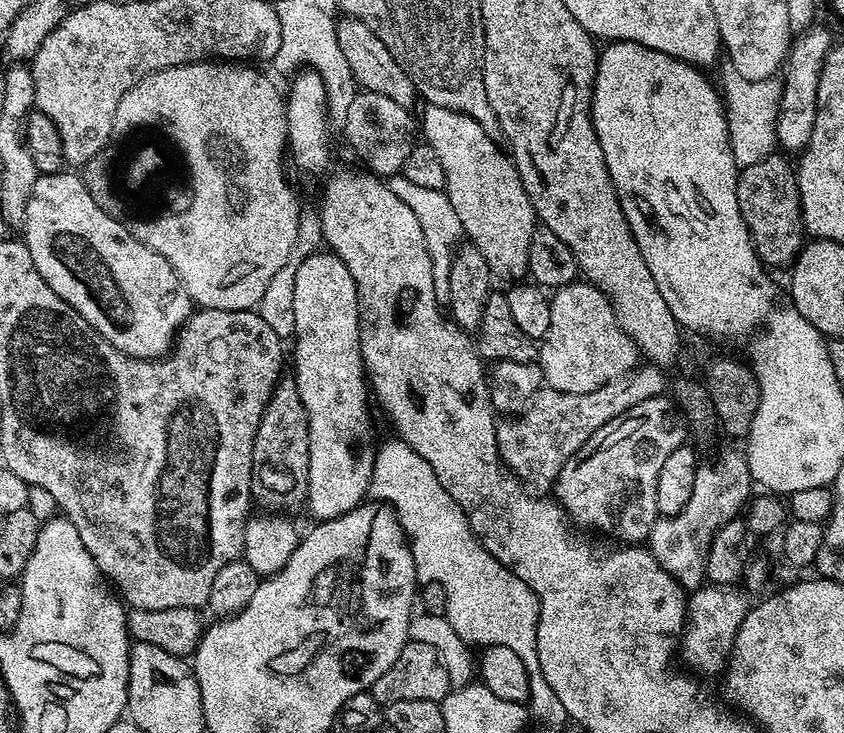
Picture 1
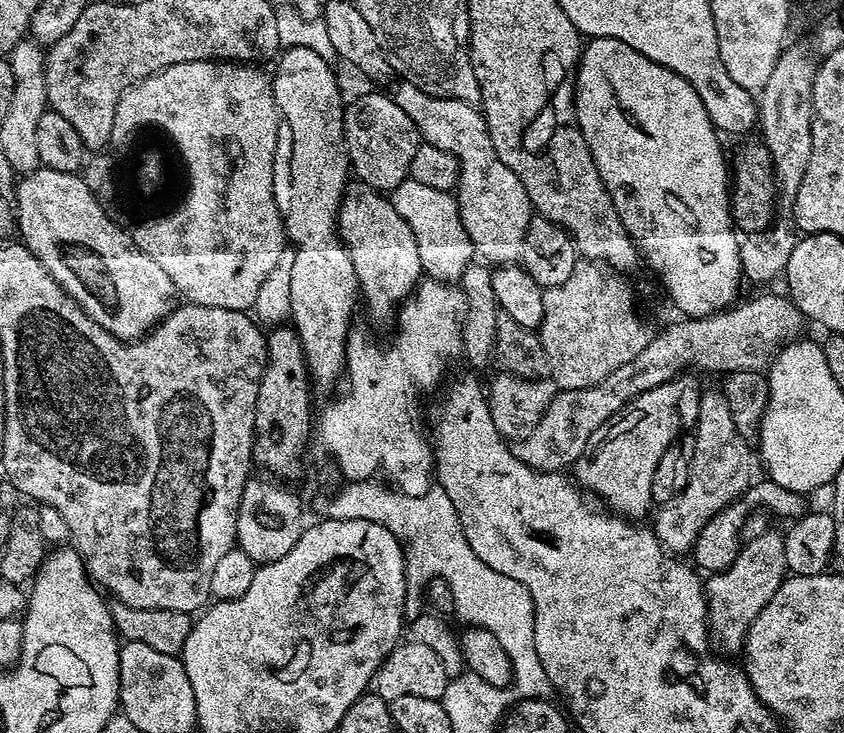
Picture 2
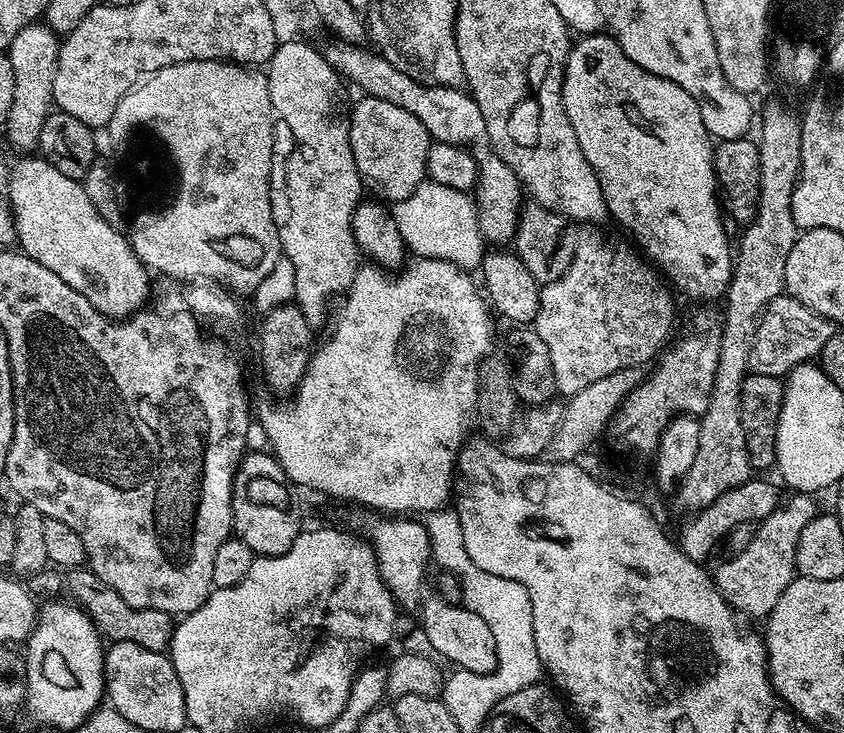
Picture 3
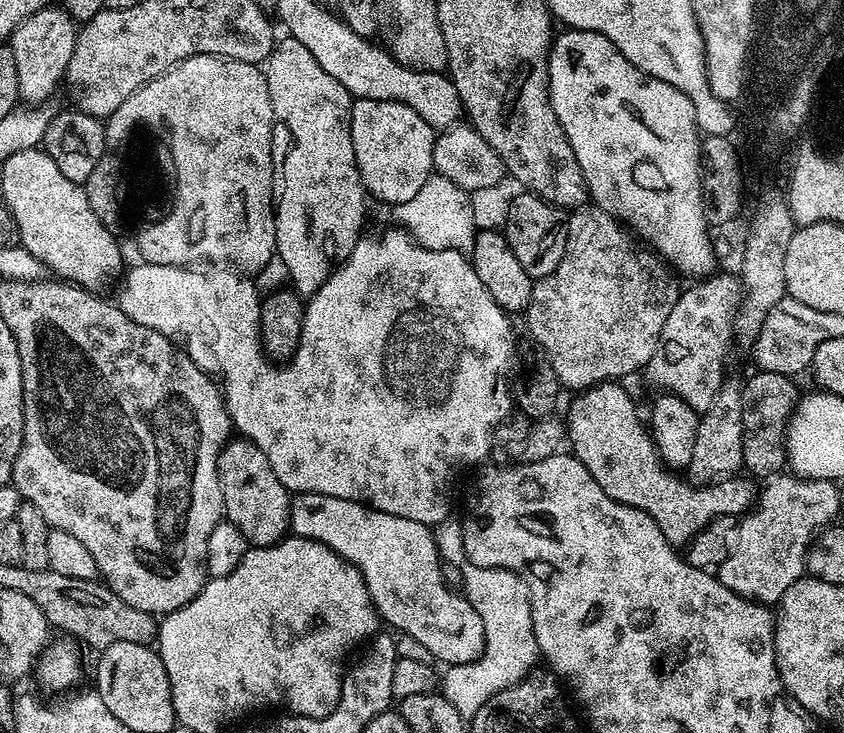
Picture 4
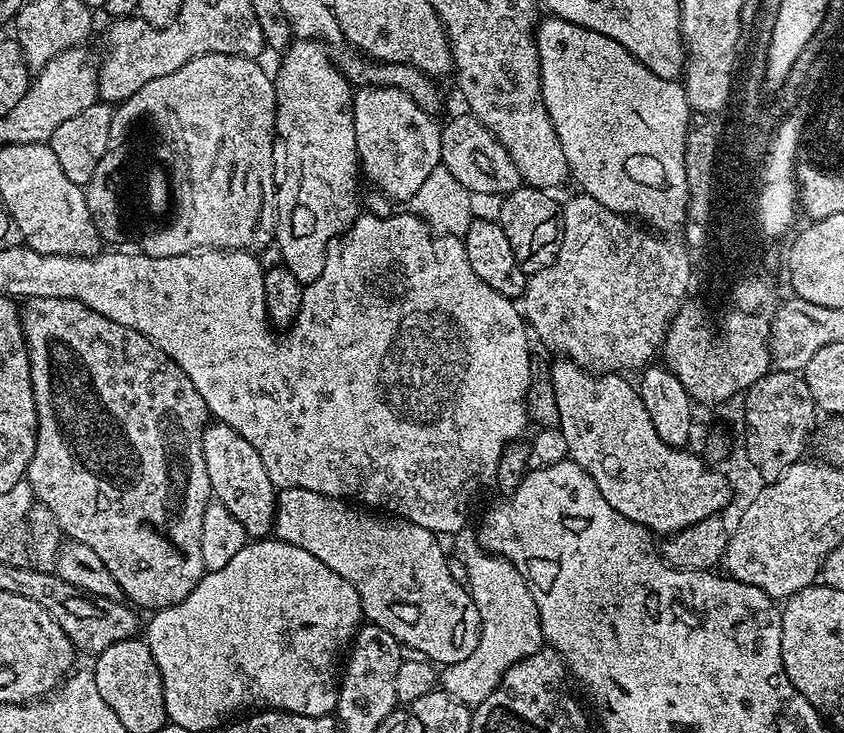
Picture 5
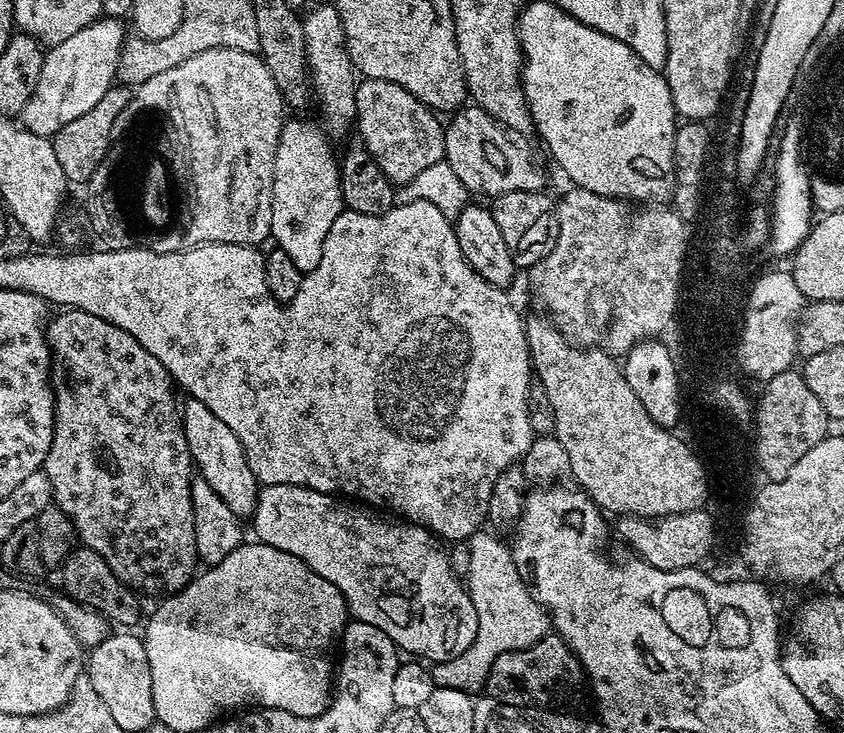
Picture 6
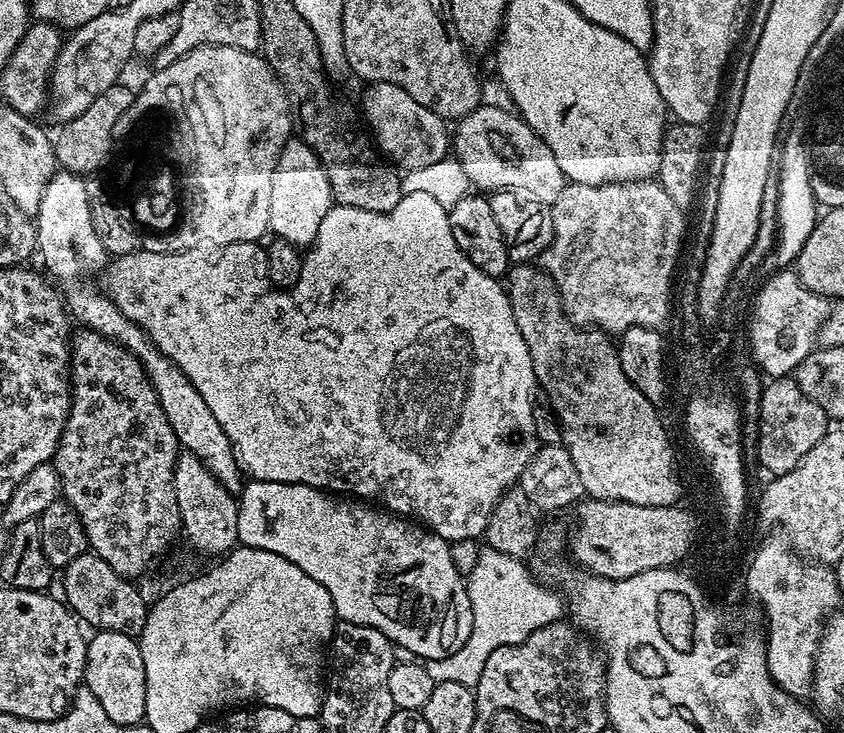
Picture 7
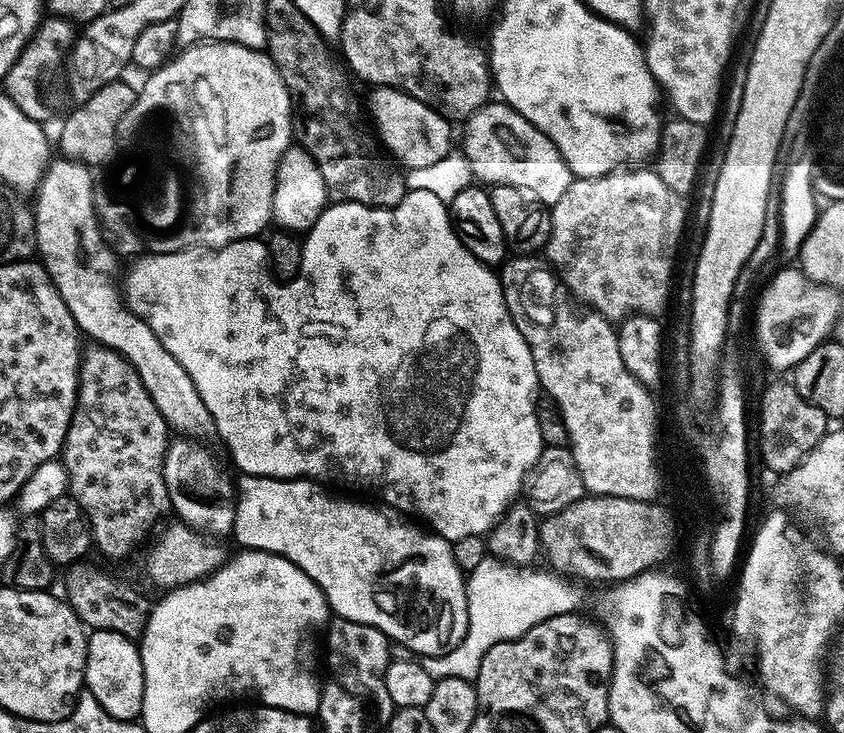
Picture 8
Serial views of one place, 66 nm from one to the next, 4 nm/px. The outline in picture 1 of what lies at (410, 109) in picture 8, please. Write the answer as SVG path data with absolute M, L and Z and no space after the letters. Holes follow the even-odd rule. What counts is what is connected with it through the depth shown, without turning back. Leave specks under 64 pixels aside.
M357 91L354 102L350 102L342 135L356 151L357 158L361 160L359 163L373 176L387 178L403 169L406 157L418 140L418 124L414 116L412 120L412 114L409 109L398 106L398 102L377 92Z

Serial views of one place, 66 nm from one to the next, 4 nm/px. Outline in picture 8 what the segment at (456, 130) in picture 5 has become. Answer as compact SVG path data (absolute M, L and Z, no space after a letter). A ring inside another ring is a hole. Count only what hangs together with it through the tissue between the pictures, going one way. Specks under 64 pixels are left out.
M483 104L474 115L468 117L463 128L462 151L477 181L488 186L505 184L521 188L545 206L556 204L572 185L572 171L570 166L566 166L562 154L558 154L558 146L554 146L542 130L526 122L526 118L522 118L522 114L518 114L509 104Z

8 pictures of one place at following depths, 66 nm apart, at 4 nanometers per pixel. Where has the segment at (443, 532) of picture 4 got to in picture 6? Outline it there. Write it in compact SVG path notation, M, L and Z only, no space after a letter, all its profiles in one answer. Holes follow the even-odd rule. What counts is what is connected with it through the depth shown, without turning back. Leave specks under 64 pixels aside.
M481 530L468 537L466 543L470 550L470 572L466 587L474 602L478 618L480 644L518 646L518 650L534 646L542 637L549 635L550 621L548 611L532 596L518 574L518 566L512 557L511 547L499 544L487 530Z

